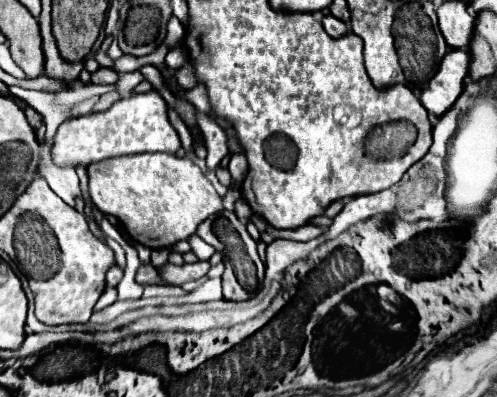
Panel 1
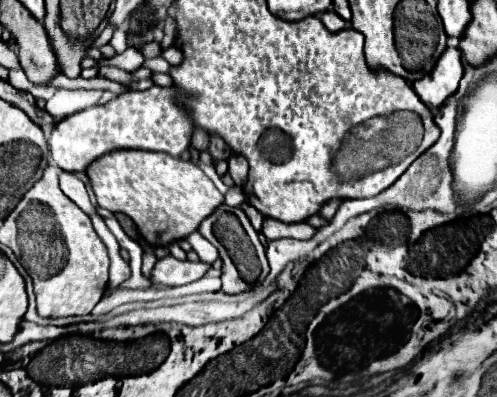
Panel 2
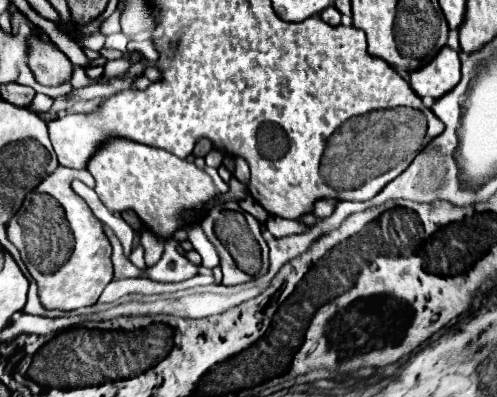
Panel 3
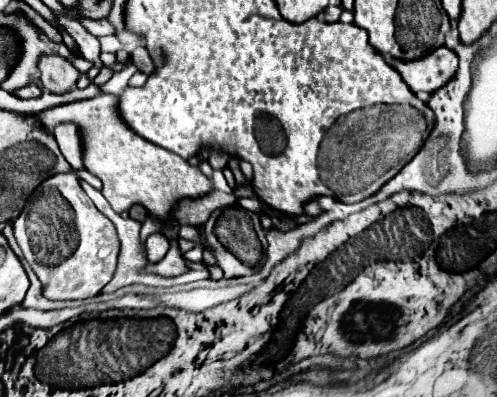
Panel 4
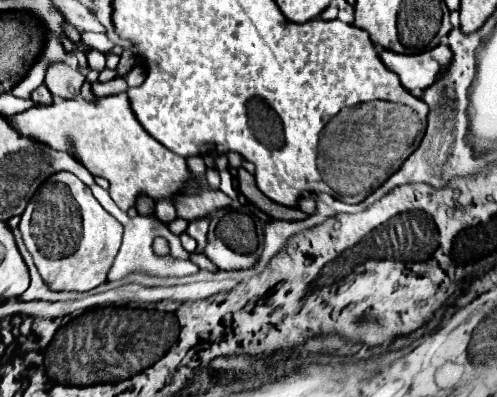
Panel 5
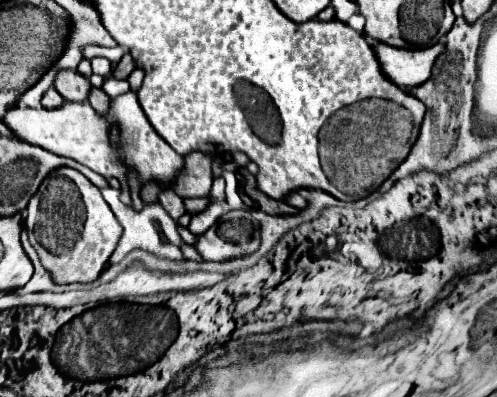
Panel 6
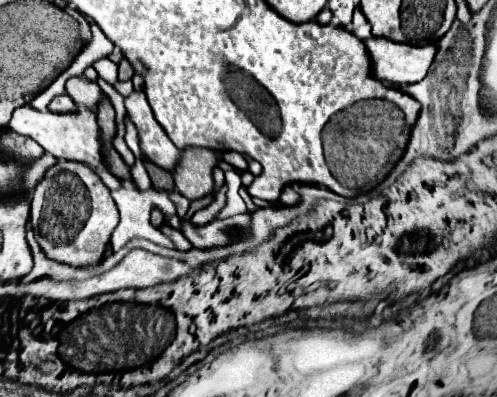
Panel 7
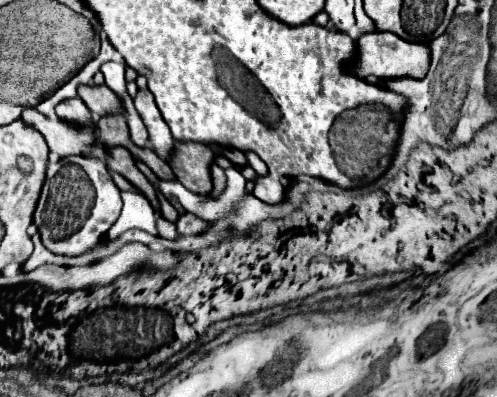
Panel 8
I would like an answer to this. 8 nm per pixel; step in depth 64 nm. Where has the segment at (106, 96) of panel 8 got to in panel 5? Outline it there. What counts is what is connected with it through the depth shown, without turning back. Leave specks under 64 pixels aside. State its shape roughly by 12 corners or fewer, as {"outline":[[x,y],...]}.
{"outline":[[50,62],[44,84],[58,98],[80,94],[84,74]]}

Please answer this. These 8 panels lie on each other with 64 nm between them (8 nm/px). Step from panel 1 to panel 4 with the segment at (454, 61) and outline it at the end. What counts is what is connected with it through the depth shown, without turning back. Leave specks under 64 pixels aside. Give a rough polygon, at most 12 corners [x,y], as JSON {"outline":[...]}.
{"outline":[[440,46],[396,70],[412,92],[434,94],[456,76],[458,56]]}

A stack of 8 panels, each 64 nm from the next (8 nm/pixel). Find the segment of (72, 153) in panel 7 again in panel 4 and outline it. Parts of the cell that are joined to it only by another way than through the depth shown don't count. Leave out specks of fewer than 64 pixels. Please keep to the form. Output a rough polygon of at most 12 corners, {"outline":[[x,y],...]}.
{"outline":[[116,96],[36,114],[88,128],[84,168],[114,212],[166,222],[212,180],[120,124]]}

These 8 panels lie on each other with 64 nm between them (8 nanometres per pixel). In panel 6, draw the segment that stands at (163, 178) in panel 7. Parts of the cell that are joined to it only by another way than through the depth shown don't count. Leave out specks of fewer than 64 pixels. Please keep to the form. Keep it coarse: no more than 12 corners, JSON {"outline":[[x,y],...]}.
{"outline":[[156,182],[140,190],[140,200],[146,204],[158,198],[162,186]]}

